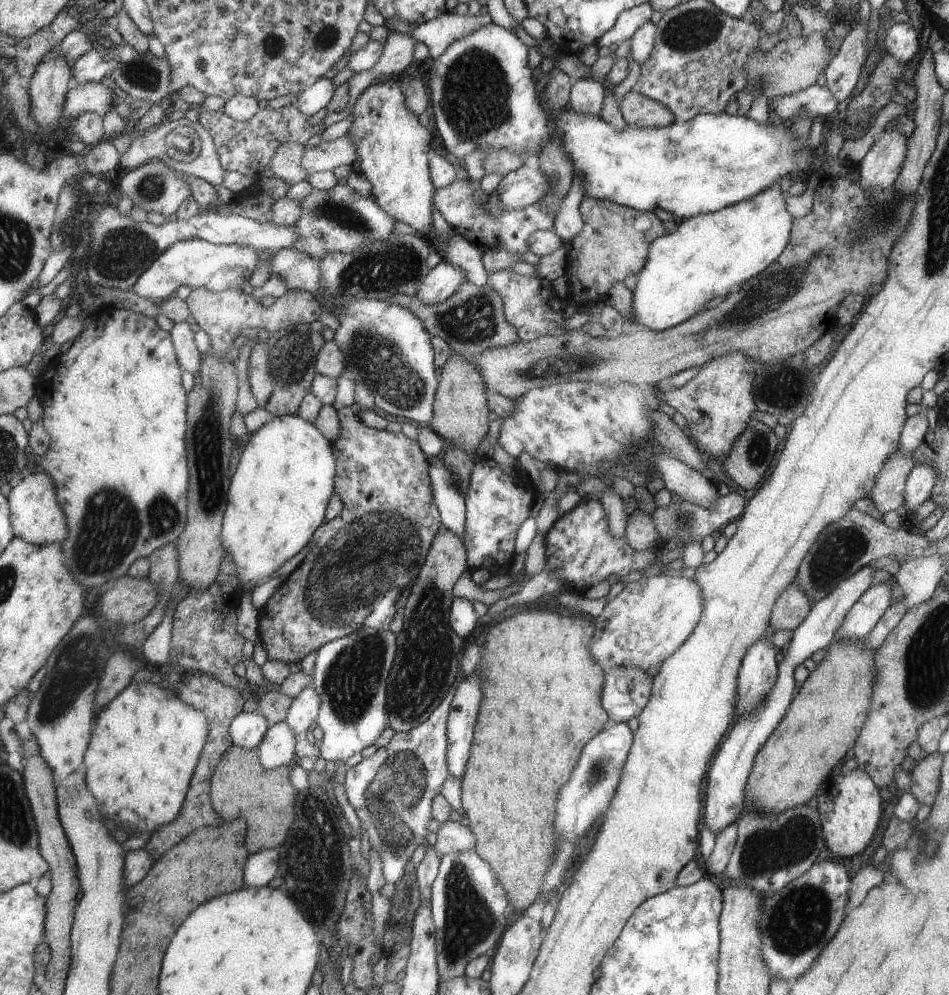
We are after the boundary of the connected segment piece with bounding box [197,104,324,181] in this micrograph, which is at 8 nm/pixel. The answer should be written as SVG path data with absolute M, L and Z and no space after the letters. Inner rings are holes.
M295 104L274 109L258 110L249 120L239 122L233 120L222 109L206 111L202 109L198 114L198 122L211 135L217 158L221 168L235 170L239 174L250 176L254 181L263 177L263 170L268 166L275 149L281 144L292 142L305 145L313 134L319 135L324 130L322 121L309 125L310 117L299 112Z

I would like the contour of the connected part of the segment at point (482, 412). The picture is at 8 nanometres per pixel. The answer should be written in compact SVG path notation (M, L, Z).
M452 351L453 360L442 366L441 380L436 387L435 404L431 421L427 423L443 441L462 448L468 455L475 456L475 449L481 436L487 432L488 398L485 394L485 384L478 368L469 360Z

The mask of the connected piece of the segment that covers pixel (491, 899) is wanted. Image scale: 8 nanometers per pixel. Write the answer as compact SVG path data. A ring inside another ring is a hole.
M471 849L444 854L440 858L438 869L431 885L430 913L435 931L436 969L441 979L452 979L464 974L469 959L477 958L495 946L507 927L509 918L505 918L505 906L508 900L501 883L491 867L479 858Z

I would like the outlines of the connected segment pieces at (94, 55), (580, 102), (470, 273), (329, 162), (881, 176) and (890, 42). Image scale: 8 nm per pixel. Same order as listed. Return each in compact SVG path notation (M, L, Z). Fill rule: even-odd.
M125 43L122 46L114 45L110 48L94 46L83 56L75 60L72 66L73 84L101 81L106 78L113 79L123 91L126 92L129 101L158 103L160 98L170 92L170 66L163 59L156 58L149 51L137 52Z
M576 79L570 85L568 106L574 111L598 116L605 93L604 85L595 79Z
M453 229L448 232L448 241L439 248L443 260L457 264L466 272L466 280L472 285L486 284L486 270L482 265L485 248L478 247Z
M345 133L341 138L330 142L320 140L320 144L317 144L315 148L305 149L302 152L301 166L308 176L313 172L332 171L335 166L343 164L355 167L355 147L352 145L352 140L346 136Z
M887 126L876 136L873 144L871 144L861 161L857 164L857 171L859 172L858 184L862 186L864 191L892 186L901 170L906 155L906 138L904 134Z
M901 17L886 31L884 46L887 55L904 63L909 62L918 50L915 29Z

